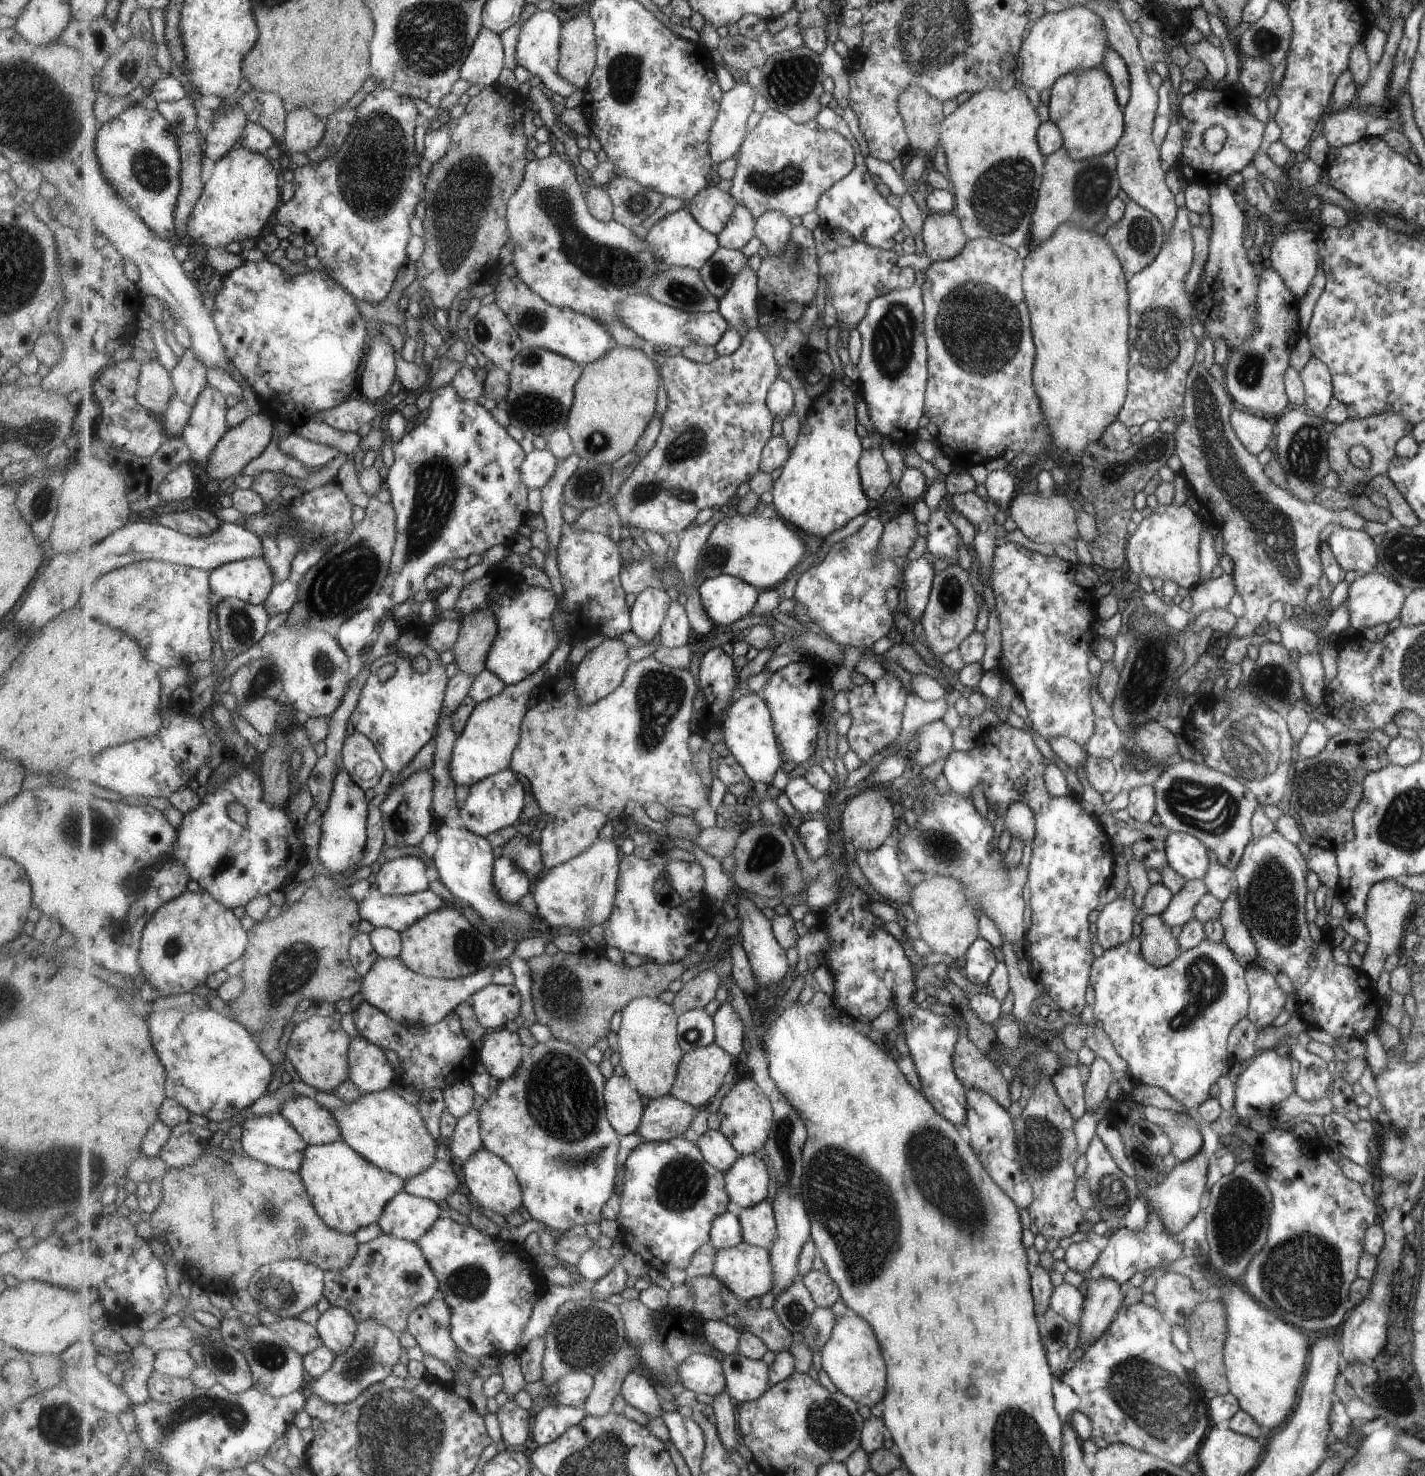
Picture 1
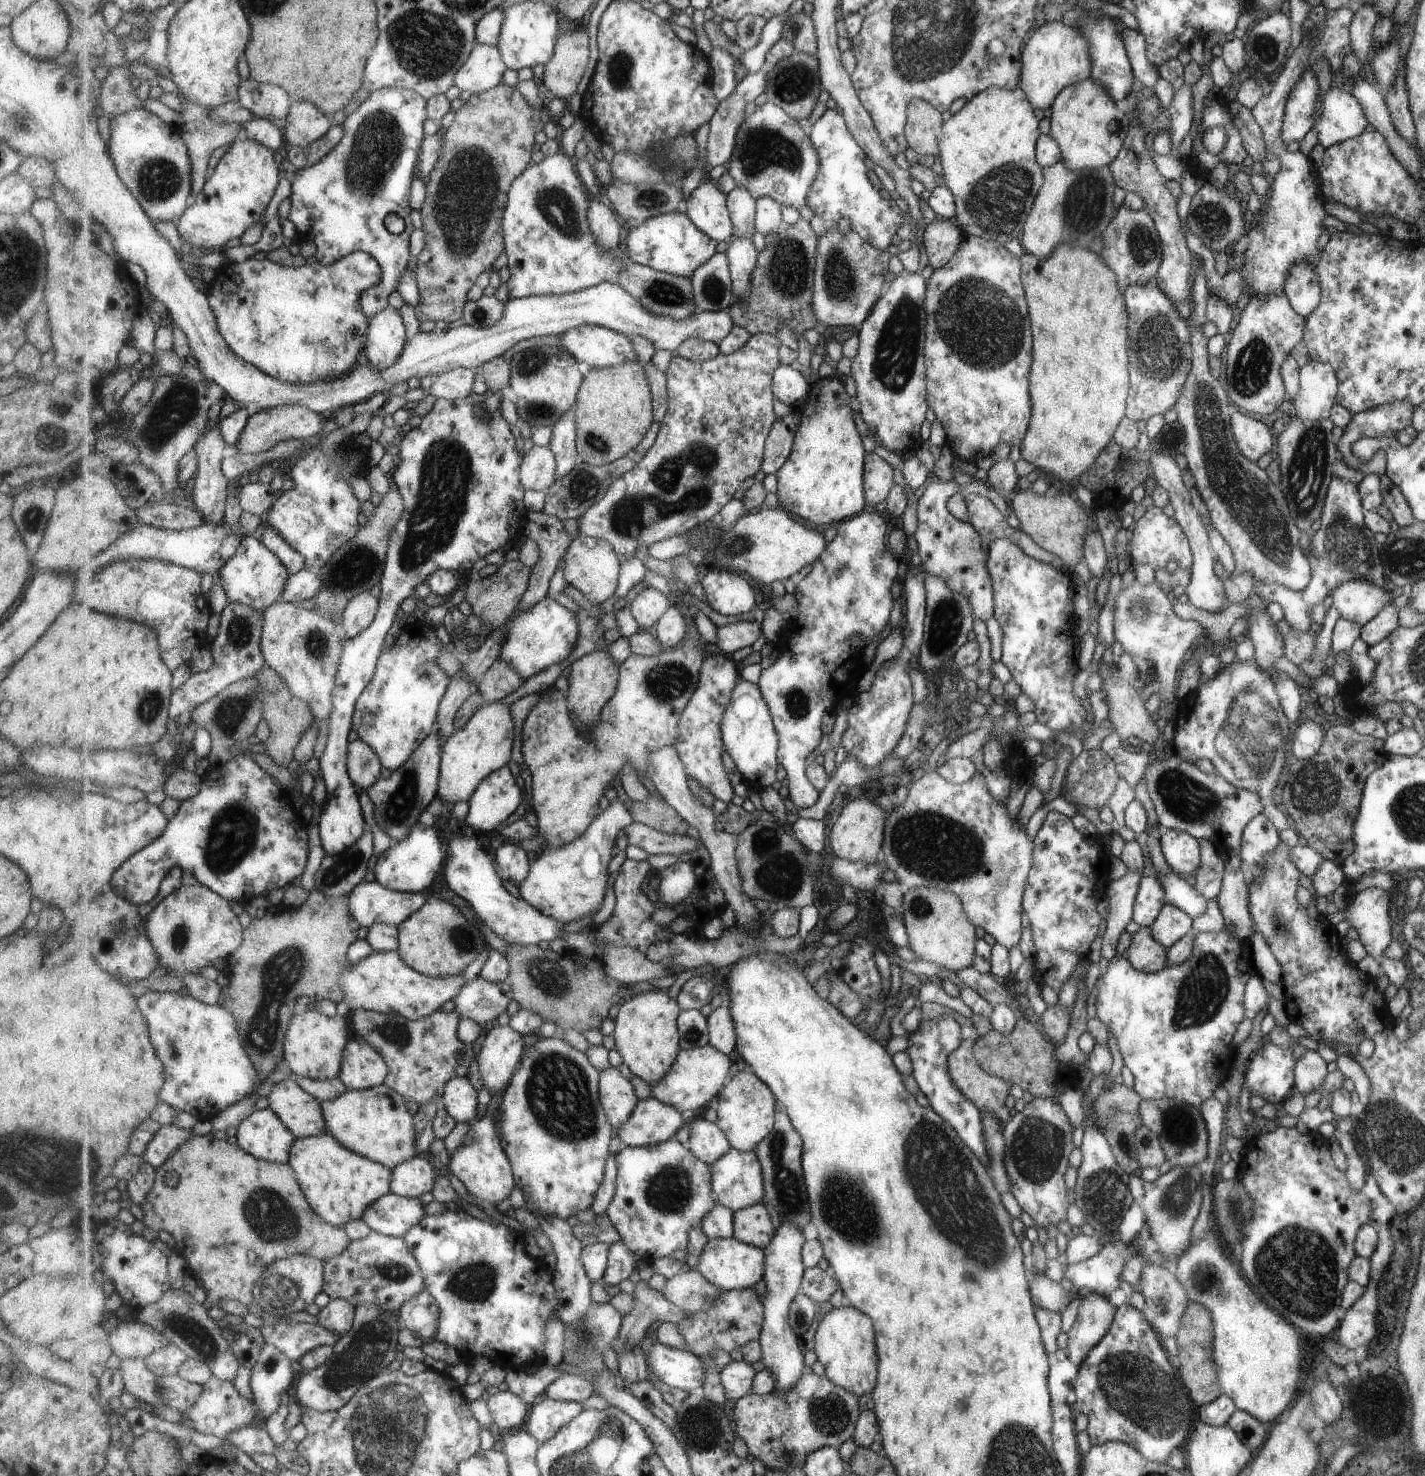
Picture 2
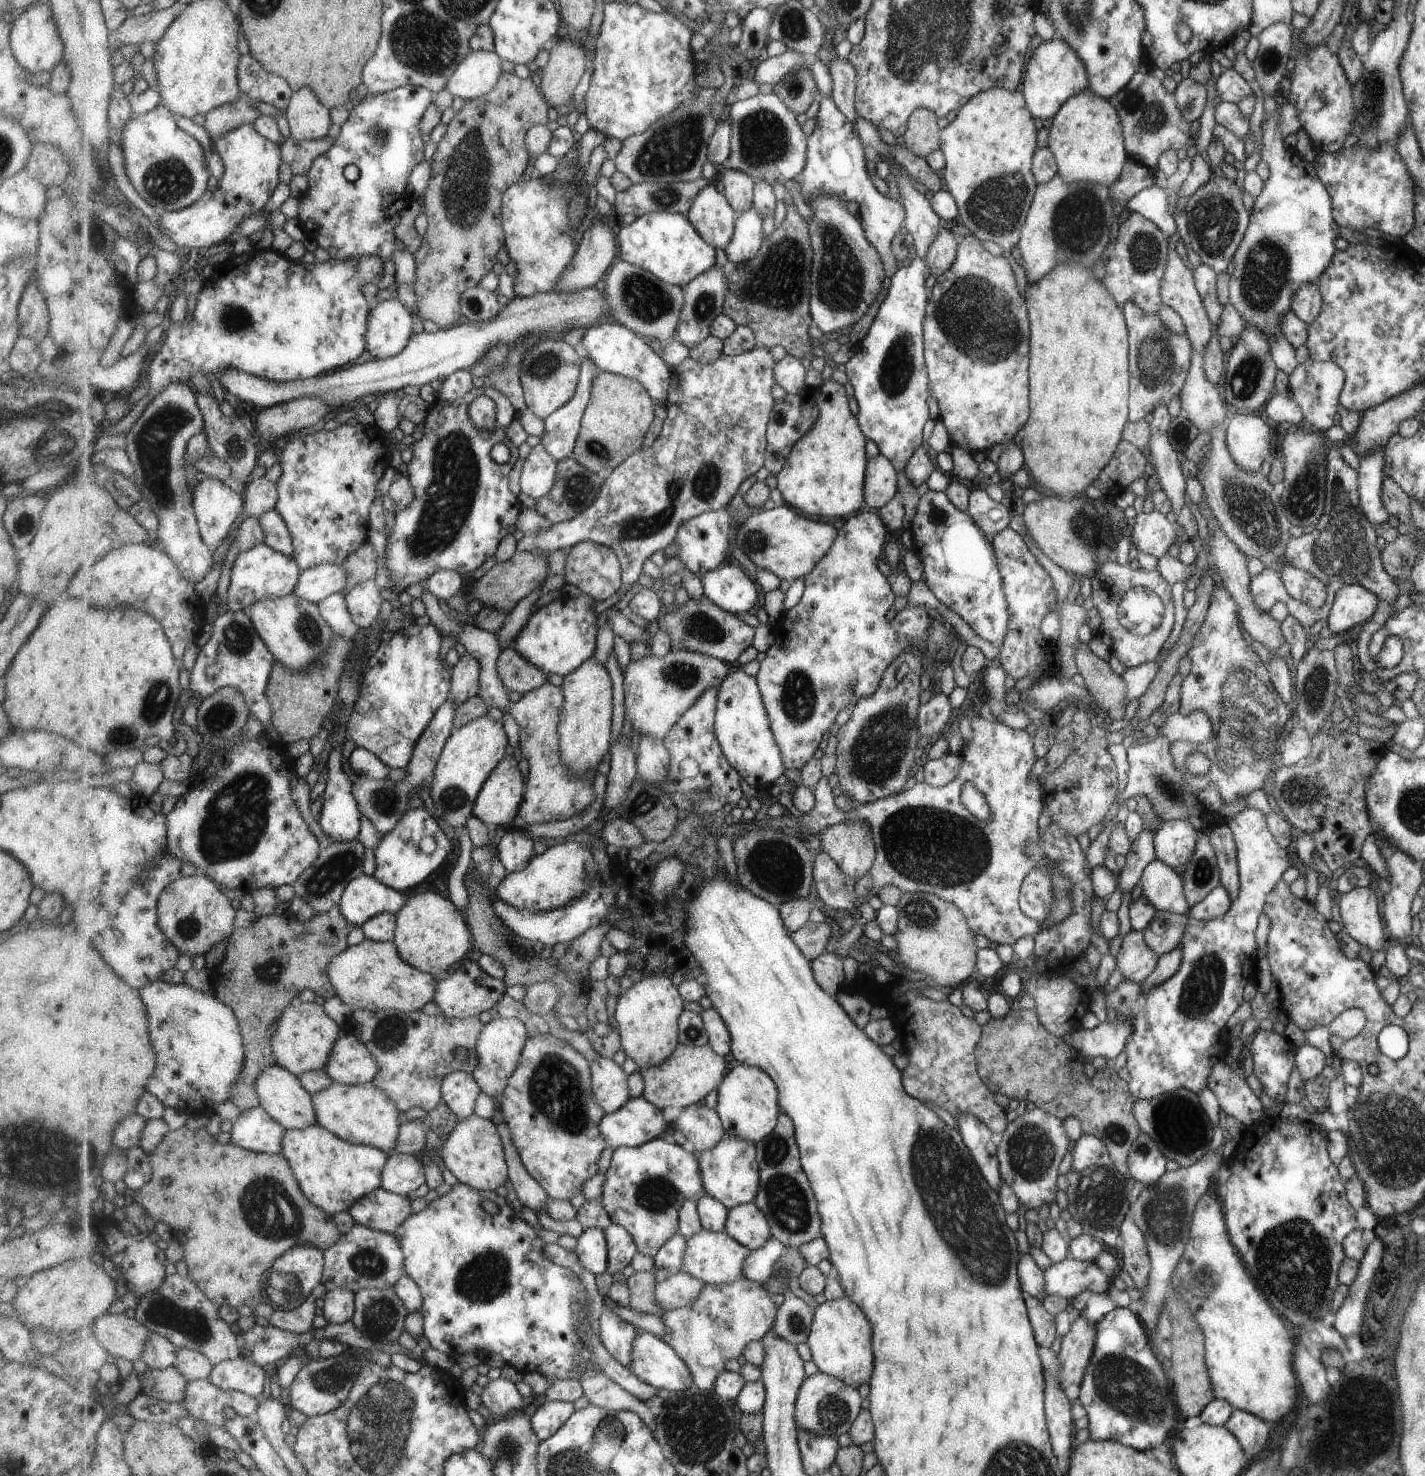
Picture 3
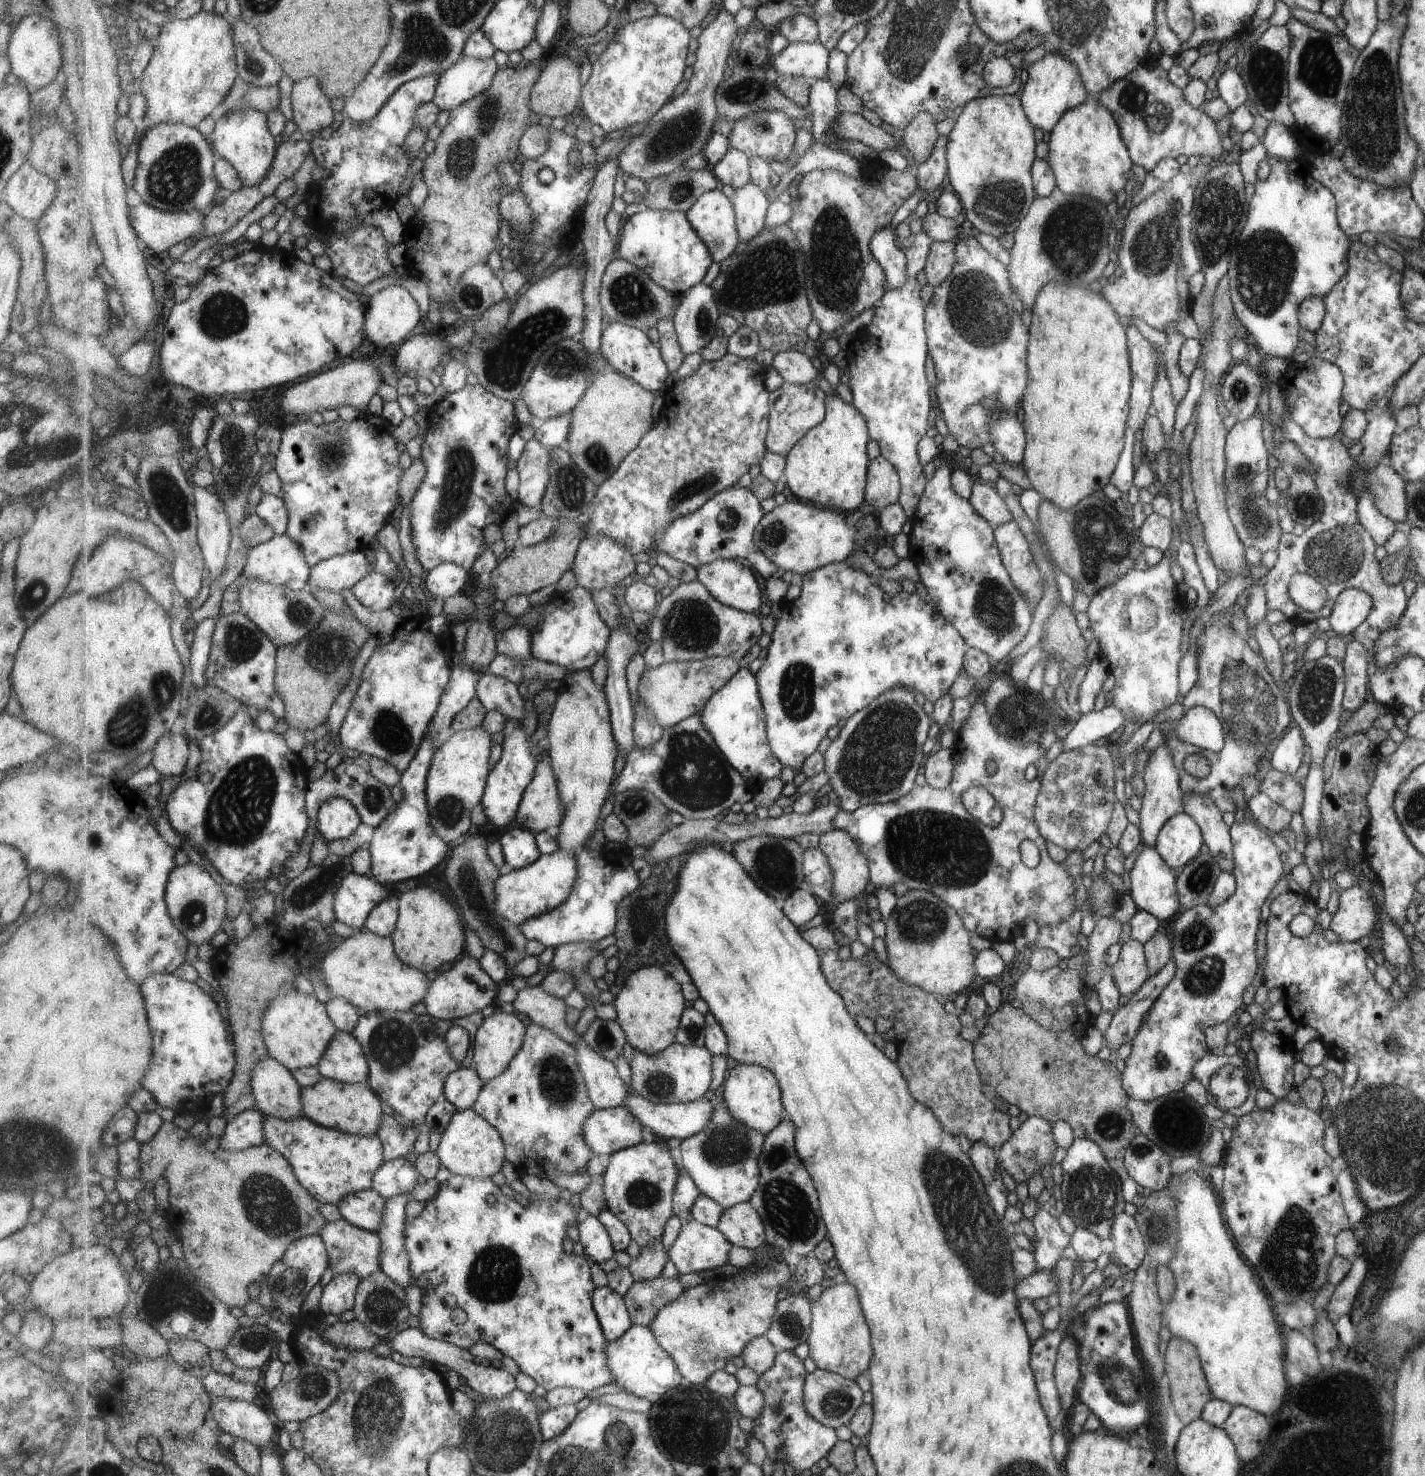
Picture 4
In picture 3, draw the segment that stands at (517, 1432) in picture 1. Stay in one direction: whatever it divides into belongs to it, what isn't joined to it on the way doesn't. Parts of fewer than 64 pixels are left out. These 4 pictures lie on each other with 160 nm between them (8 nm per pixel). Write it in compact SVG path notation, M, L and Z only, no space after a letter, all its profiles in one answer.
M500 1377L488 1382L481 1394L483 1406L491 1412L492 1418L501 1418L521 1411L525 1404L523 1397L516 1383Z

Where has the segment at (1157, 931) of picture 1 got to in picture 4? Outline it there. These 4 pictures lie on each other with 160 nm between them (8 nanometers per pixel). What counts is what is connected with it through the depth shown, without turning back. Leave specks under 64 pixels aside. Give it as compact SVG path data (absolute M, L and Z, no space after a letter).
M1131 938L1127 940L1109 970L1119 994L1132 995L1149 977L1143 945Z

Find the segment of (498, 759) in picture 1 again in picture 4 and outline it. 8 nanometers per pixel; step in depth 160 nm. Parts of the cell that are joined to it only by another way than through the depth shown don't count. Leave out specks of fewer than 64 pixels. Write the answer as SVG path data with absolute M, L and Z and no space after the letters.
M485 727L465 729L454 733L435 751L428 774L428 809L433 828L447 842L466 837L474 831L473 809L481 803L491 769L493 736Z

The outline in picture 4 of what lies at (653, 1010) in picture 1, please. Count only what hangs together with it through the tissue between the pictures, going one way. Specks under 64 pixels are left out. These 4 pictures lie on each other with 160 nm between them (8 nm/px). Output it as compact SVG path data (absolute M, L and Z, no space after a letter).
M647 965L629 975L613 1005L617 1010L616 1018L634 1050L657 1055L676 1041L681 1017L687 1008L685 1000L682 984L667 969Z

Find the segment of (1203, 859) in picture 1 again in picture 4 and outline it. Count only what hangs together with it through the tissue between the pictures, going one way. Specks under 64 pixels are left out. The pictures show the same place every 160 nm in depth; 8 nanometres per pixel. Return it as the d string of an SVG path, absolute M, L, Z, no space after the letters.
M1177 813L1160 828L1153 847L1169 868L1178 871L1199 853L1201 833L1192 816Z

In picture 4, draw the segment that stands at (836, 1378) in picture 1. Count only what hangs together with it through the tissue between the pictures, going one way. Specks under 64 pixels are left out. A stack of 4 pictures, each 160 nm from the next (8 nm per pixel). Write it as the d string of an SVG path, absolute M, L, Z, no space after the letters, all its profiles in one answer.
M849 1281L839 1283L824 1290L821 1296L812 1302L814 1319L812 1322L812 1335L808 1340L810 1356L817 1368L827 1369L839 1373L848 1379L859 1378L865 1372L873 1358L871 1346L871 1332L861 1302L859 1292Z

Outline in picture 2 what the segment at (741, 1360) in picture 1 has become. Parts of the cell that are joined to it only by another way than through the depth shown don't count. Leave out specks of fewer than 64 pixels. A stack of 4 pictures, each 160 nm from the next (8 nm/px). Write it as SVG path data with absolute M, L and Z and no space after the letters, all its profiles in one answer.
M743 1359L741 1362L731 1362L727 1368L721 1371L721 1379L729 1400L736 1402L743 1396L752 1393L755 1376L755 1368Z

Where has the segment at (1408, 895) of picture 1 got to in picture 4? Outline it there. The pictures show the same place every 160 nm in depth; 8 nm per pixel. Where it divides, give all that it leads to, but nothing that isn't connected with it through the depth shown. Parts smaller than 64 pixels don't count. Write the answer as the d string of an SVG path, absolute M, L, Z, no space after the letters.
M1359 884L1339 892L1337 910L1331 915L1328 928L1339 936L1340 942L1357 943L1373 926L1375 910L1369 894Z

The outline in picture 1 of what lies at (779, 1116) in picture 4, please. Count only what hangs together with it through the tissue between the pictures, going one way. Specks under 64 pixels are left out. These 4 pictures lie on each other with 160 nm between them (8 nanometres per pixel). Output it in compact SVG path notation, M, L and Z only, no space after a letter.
M749 1075L741 1076L724 1096L717 1115L720 1121L720 1132L727 1136L737 1152L744 1156L763 1153L769 1136L772 1135L774 1109L770 1096L767 1096L765 1090Z

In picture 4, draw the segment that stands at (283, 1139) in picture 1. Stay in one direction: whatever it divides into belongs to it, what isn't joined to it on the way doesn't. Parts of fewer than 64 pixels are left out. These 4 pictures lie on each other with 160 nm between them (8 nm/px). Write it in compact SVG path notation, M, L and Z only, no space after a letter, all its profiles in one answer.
M257 1108L244 1110L227 1124L220 1139L220 1148L240 1151L267 1144L265 1121L266 1115Z

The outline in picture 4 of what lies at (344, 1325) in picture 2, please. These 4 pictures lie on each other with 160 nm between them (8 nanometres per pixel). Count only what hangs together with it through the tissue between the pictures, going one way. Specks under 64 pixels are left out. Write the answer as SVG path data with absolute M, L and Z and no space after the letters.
M357 1273L334 1275L323 1287L319 1308L324 1314L343 1314L354 1310L356 1292L362 1278Z

